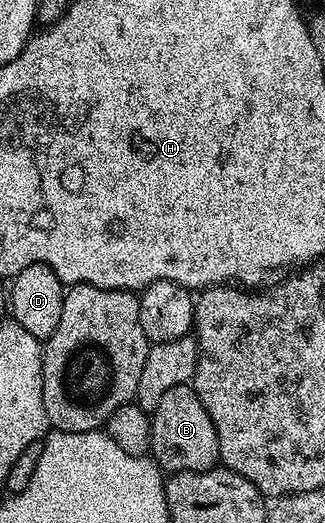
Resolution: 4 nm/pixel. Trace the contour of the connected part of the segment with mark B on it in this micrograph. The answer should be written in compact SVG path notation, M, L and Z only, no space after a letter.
M191 384L170 387L152 418L152 447L150 456L165 474L204 473L208 469L217 468L220 461L218 435L214 431L214 423L202 407L202 399L198 399Z

